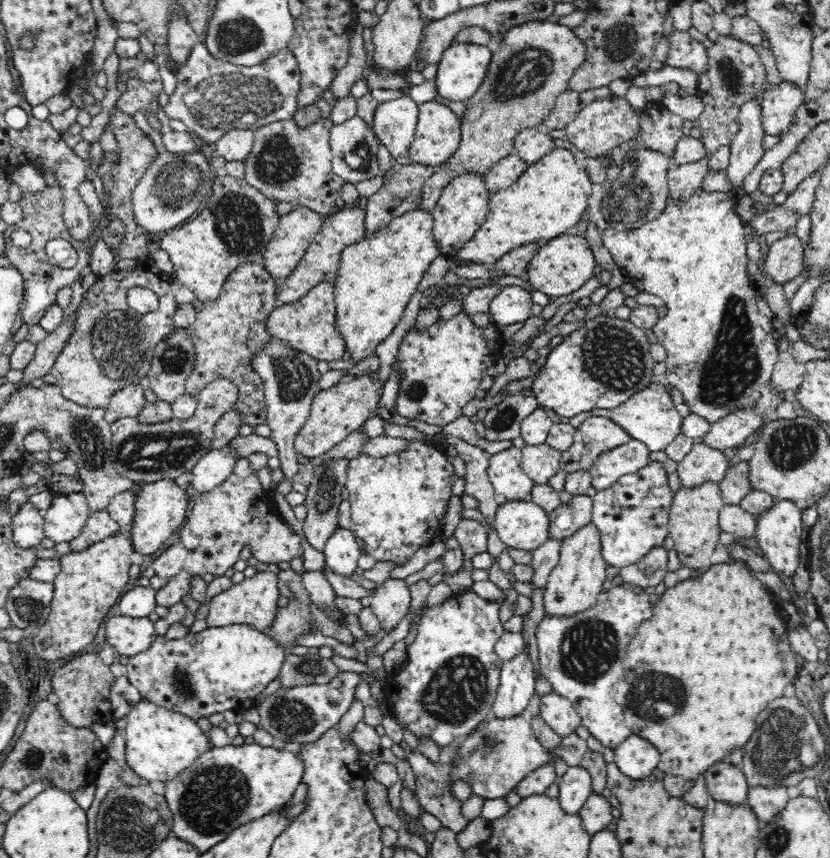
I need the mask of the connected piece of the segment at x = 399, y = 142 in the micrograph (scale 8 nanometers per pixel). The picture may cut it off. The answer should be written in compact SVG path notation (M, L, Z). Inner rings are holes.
M409 96L398 98L398 100L382 102L376 108L372 130L378 142L387 148L389 156L396 158L406 154L415 137L418 116L417 105Z

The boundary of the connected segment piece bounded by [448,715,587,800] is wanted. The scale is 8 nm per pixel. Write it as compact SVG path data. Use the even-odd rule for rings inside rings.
M526 715L509 719L494 717L483 730L474 730L464 740L457 752L455 767L448 771L454 783L461 778L471 784L474 794L492 800L506 796L528 773L542 765L553 764L556 759L562 759L569 767L581 766L586 750L586 739L578 737L575 732L562 736L554 750L547 750L537 739Z

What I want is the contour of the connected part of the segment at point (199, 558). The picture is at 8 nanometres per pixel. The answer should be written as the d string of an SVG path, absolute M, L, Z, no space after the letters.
M248 457L239 458L232 464L230 476L220 486L195 498L179 535L180 543L187 551L185 564L166 586L158 590L158 606L171 607L182 601L190 594L196 577L203 574L211 574L213 578L222 576L240 559L245 546L250 546L252 556L261 563L290 563L298 557L304 560L302 536L278 512L274 491L262 487L257 471L250 467Z

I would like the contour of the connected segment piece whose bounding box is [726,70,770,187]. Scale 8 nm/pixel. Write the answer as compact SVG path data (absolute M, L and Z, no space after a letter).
M765 70L765 84L754 90L756 97L742 104L738 114L739 132L734 135L730 144L730 158L727 166L728 180L734 187L740 187L744 178L754 170L761 160L764 150L764 128L762 127L762 101L770 84L767 82Z

